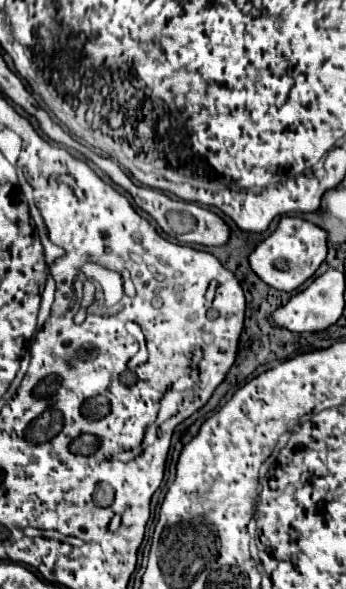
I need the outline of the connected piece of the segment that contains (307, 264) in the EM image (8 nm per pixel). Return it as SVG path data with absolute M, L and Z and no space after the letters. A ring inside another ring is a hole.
M284 216L276 232L254 248L254 252L250 254L250 266L268 286L290 292L300 284L304 284L310 276L314 276L314 272L326 260L328 254L326 240L328 240L328 232L322 230L320 226L298 216Z

